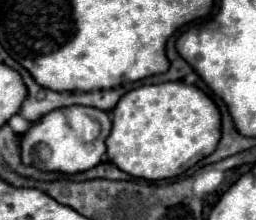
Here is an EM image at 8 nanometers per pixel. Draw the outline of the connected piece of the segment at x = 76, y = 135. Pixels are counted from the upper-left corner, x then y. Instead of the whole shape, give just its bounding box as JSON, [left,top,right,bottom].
[19,106,111,174]

